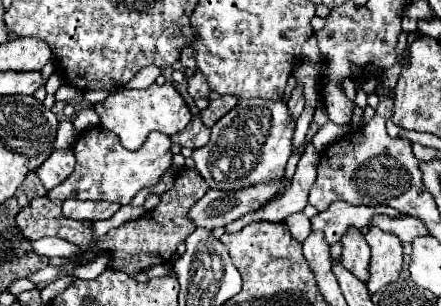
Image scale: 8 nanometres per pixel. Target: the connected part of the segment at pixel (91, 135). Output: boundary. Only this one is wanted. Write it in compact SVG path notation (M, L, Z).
M94 127L86 133L82 133L76 141L76 145L72 147L74 155L76 155L76 169L74 173L60 183L58 187L54 187L52 191L48 191L50 199L92 199L92 201L116 201L120 205L128 205L132 201L132 197L146 187L154 187L160 177L172 167L172 151L170 151L170 137L164 133L150 133L150 137L146 139L146 143L142 145L142 149L138 151L128 151L126 147L122 147L122 143L118 141L118 137L110 131L106 131L104 127Z

